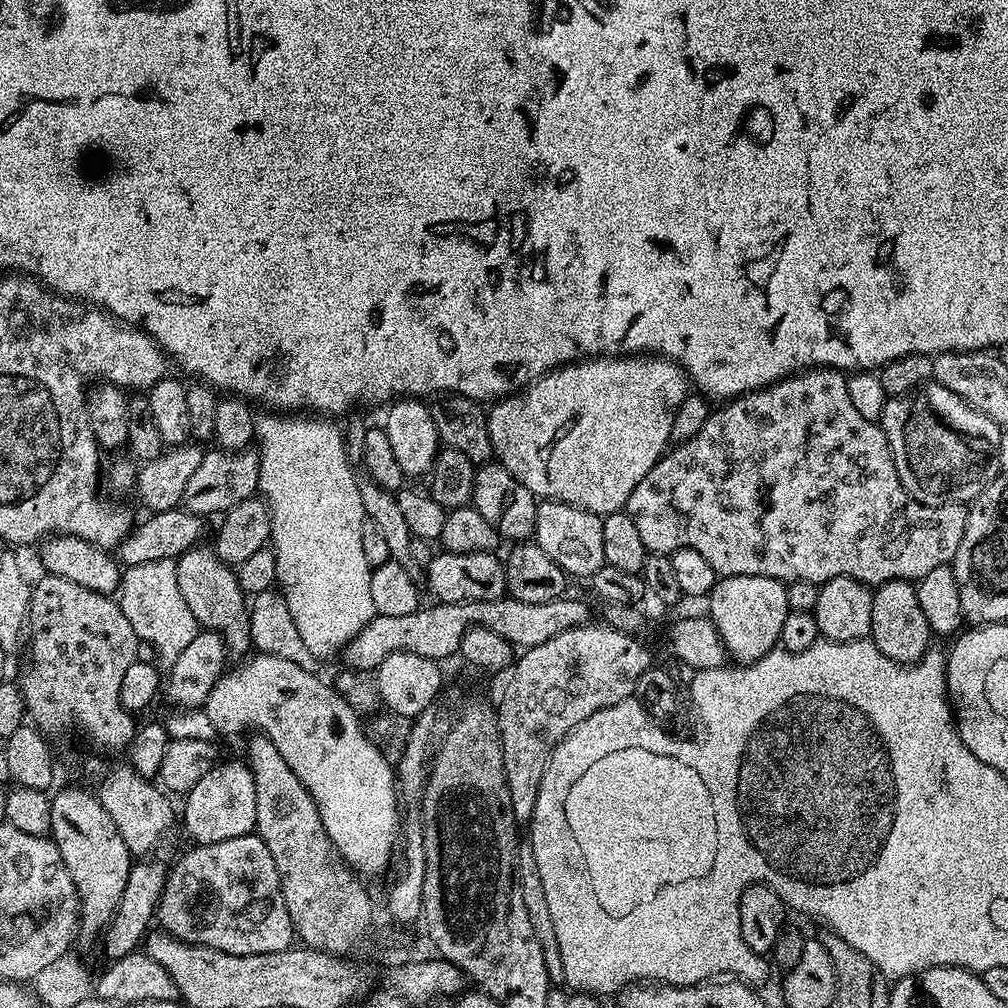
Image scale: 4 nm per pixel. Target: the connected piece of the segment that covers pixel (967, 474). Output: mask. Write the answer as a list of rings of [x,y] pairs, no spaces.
[[[929,382],[906,396],[893,396],[879,425],[888,439],[902,486],[919,504],[964,504],[980,495],[1000,472],[998,438],[1001,425],[974,410],[946,386]]]

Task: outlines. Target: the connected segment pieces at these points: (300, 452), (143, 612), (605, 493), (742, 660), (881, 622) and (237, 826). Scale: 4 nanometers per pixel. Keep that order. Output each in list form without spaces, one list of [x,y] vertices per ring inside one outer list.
[[[268,410],[256,416],[256,440],[258,441],[258,453],[260,465],[258,466],[258,492],[268,505],[268,512],[272,519],[272,532],[270,547],[272,553],[276,555],[276,584],[279,591],[284,593],[286,606],[290,606],[290,615],[294,618],[294,626],[297,627],[298,634],[305,644],[307,650],[316,657],[325,658],[339,653],[347,648],[349,640],[354,639],[360,631],[364,629],[376,615],[374,601],[370,598],[370,578],[373,568],[366,562],[366,554],[362,551],[362,522],[366,518],[359,497],[358,476],[352,473],[354,464],[348,459],[345,448],[345,433],[335,428],[333,421],[328,418],[321,418],[316,414],[277,414]]]
[[[176,560],[142,562],[138,566],[125,567],[120,577],[118,603],[122,614],[130,618],[130,626],[134,626],[137,641],[144,643],[145,640],[150,647],[156,648],[165,665],[171,666],[182,650],[186,650],[186,646],[190,646],[190,642],[194,642],[196,635],[202,631],[190,606],[186,606],[182,598]]]
[[[659,354],[597,356],[584,358],[571,364],[562,364],[559,368],[545,372],[544,375],[533,380],[527,388],[511,396],[505,396],[491,405],[492,412],[490,408],[487,417],[492,451],[495,459],[503,464],[506,470],[510,470],[510,474],[514,474],[514,478],[518,478],[518,482],[522,482],[522,486],[526,486],[526,490],[530,490],[533,496],[571,504],[574,508],[581,508],[603,518],[609,516],[611,512],[627,509],[630,494],[634,494],[634,486],[638,486],[638,482],[642,482],[642,478],[650,474],[650,470],[660,461],[661,456],[669,451],[674,418],[689,392],[690,381],[684,369]]]
[[[721,576],[706,600],[712,627],[720,635],[725,653],[731,659],[733,656],[737,665],[755,664],[779,645],[782,622],[790,611],[785,581],[765,576]]]
[[[891,580],[875,589],[870,622],[872,644],[878,646],[878,650],[882,650],[882,654],[895,664],[916,664],[927,654],[934,640],[926,614],[922,614],[922,606],[918,606],[916,584],[911,580]]]
[[[228,760],[223,762],[217,762],[213,768],[209,770],[208,774],[203,775],[198,781],[198,786],[194,786],[183,797],[184,800],[184,828],[188,831],[188,836],[192,839],[192,842],[196,844],[213,844],[214,842],[226,842],[227,840],[233,840],[239,836],[247,836],[255,829],[256,826],[256,799],[254,798],[254,778],[252,777],[252,769],[248,767],[247,763],[241,762],[240,764],[236,760]]]

